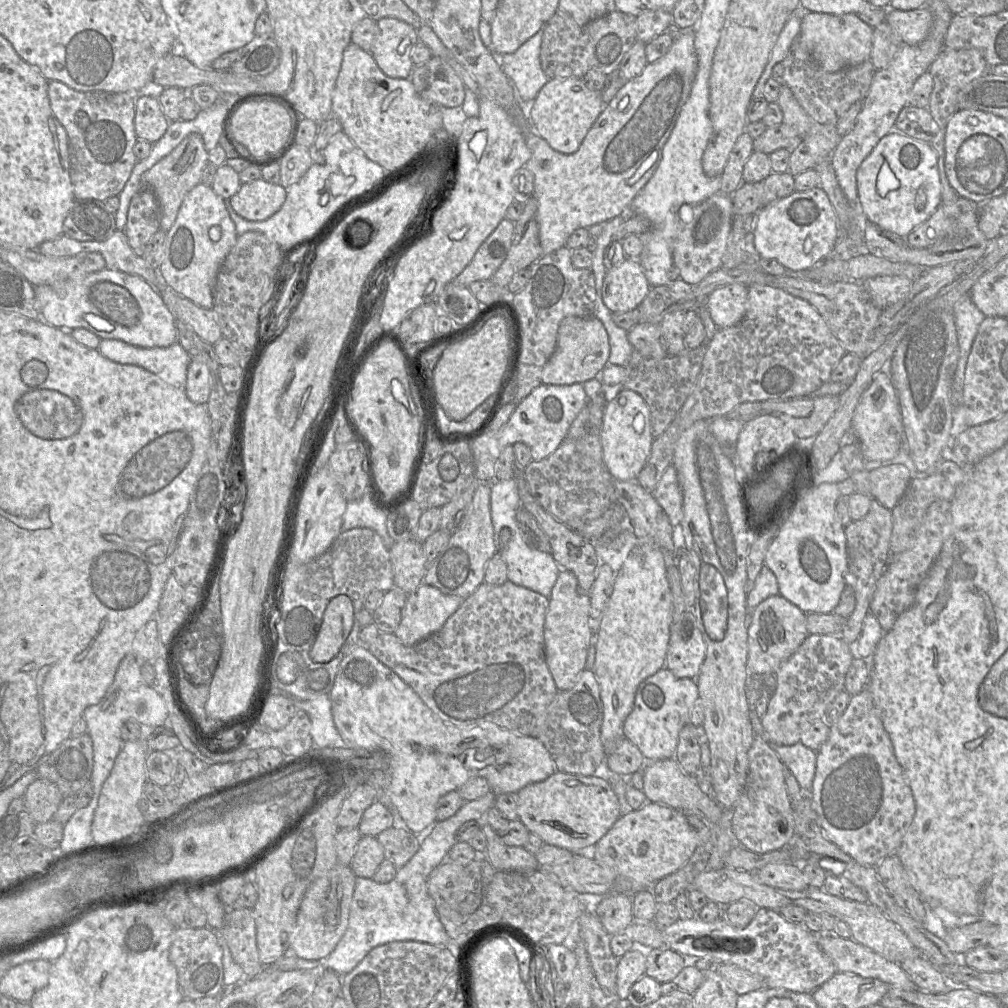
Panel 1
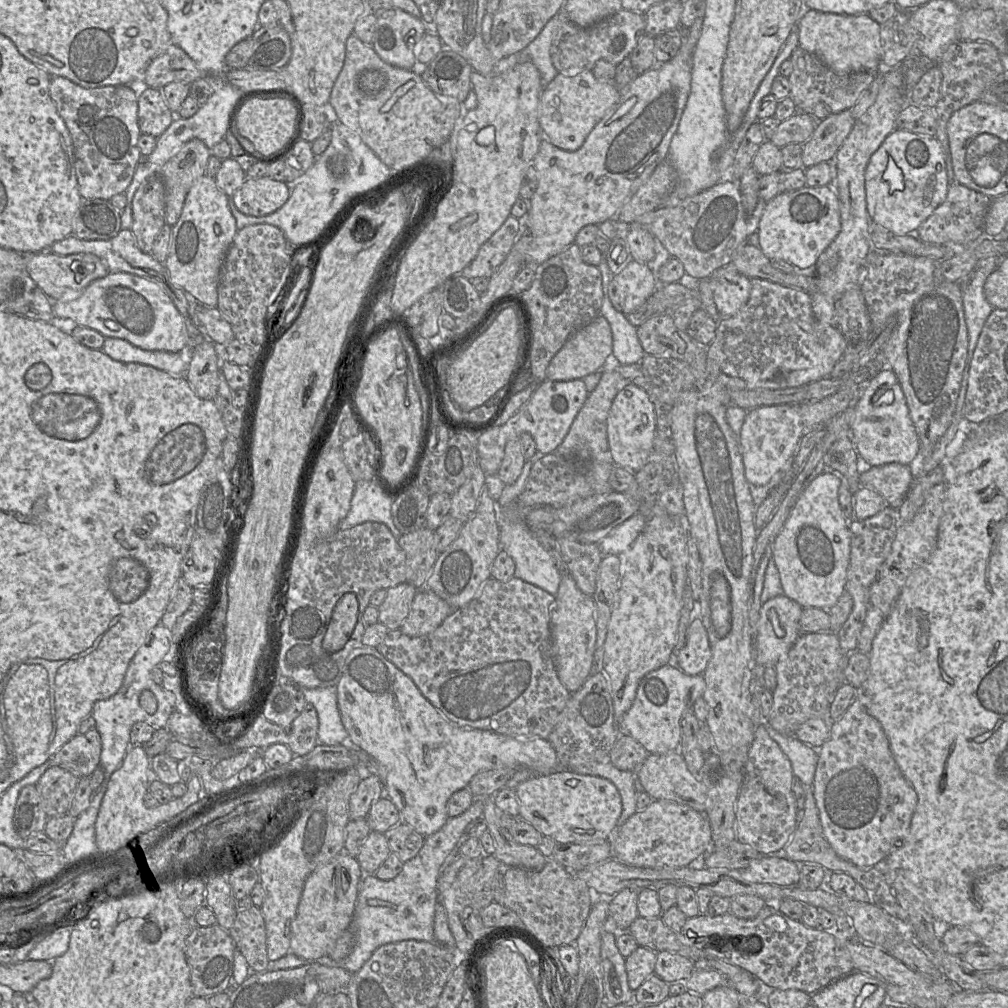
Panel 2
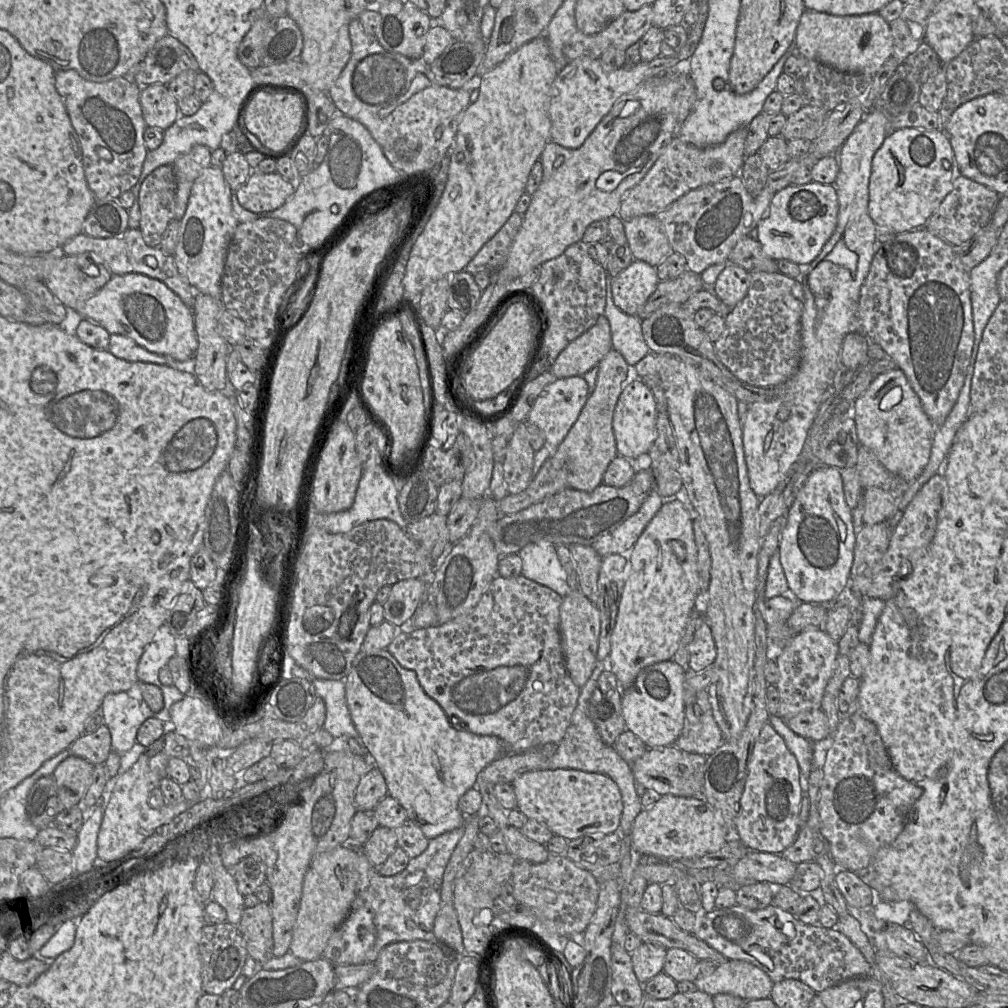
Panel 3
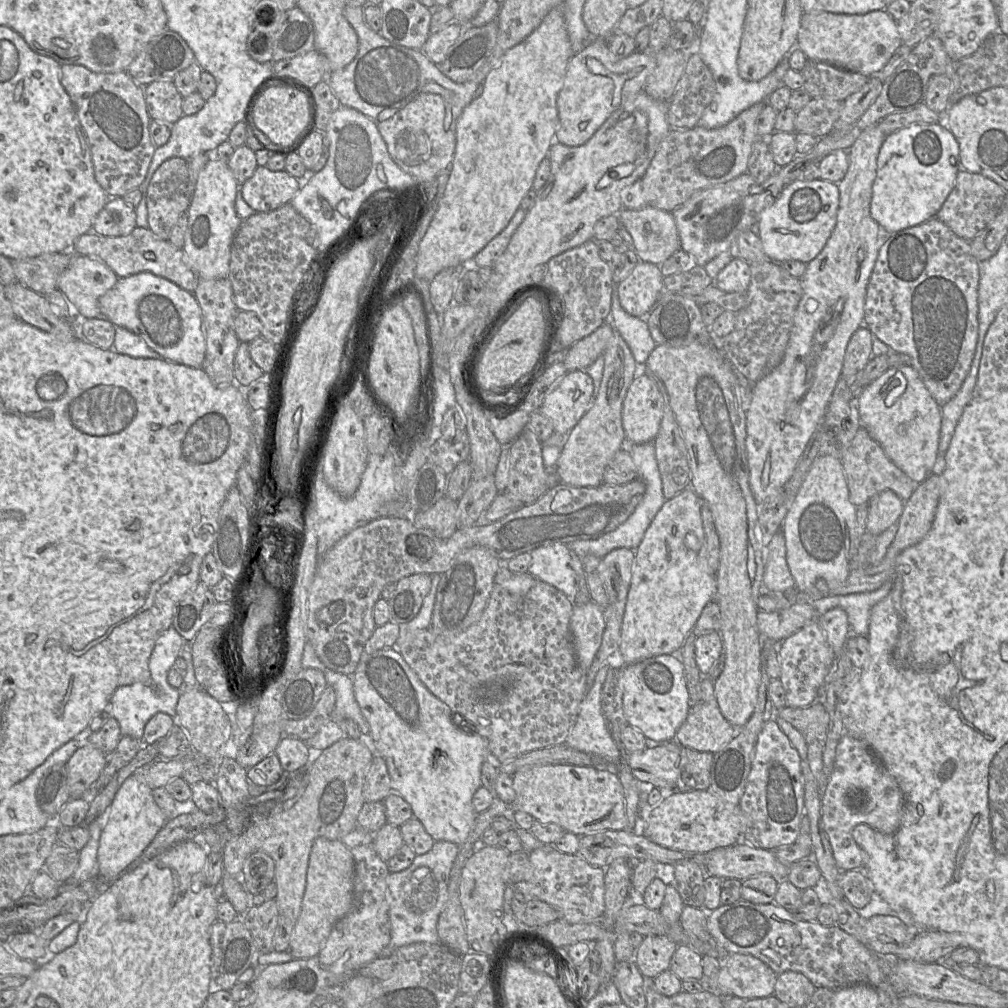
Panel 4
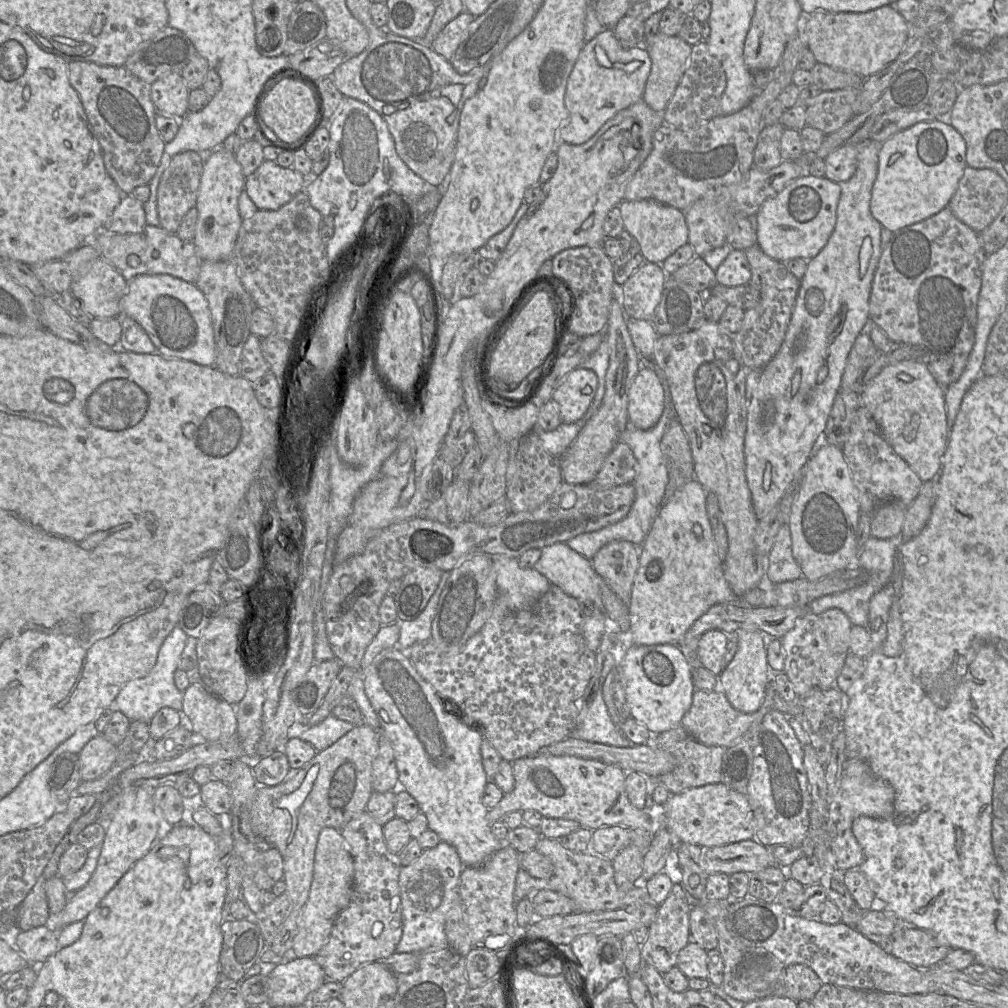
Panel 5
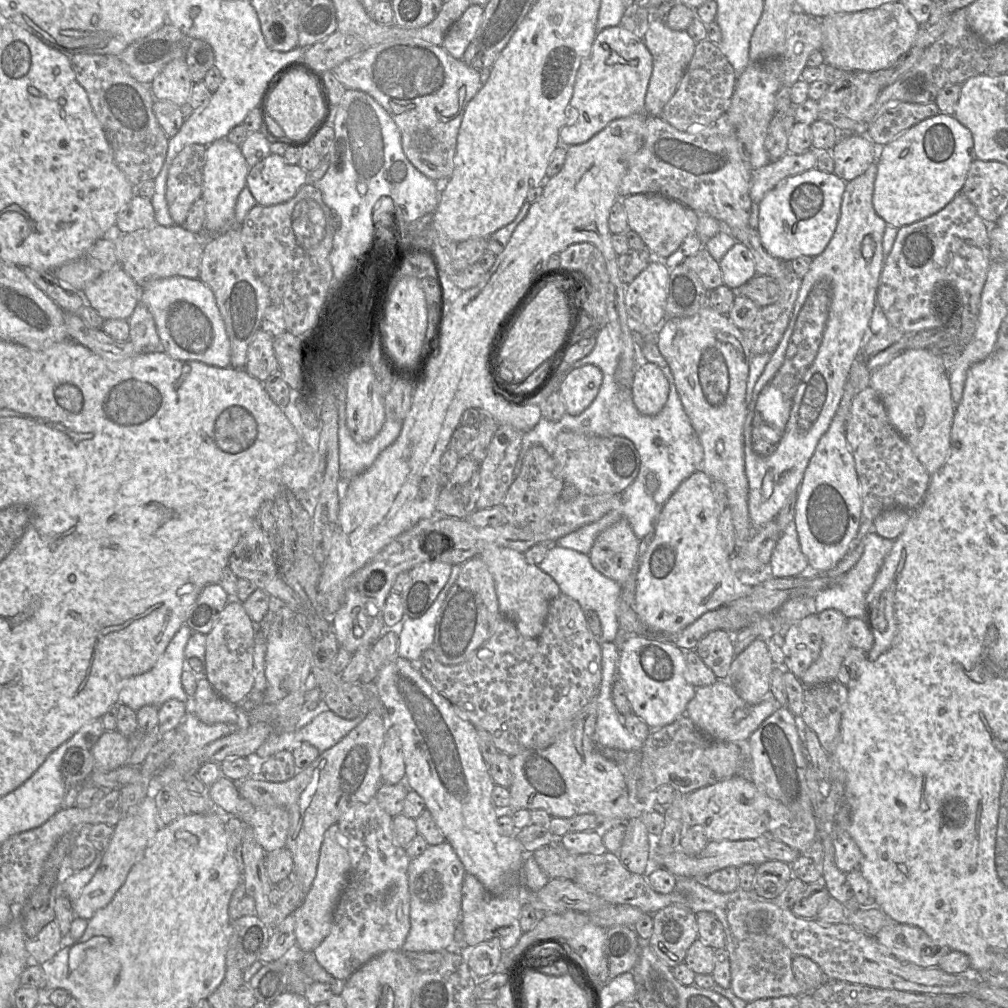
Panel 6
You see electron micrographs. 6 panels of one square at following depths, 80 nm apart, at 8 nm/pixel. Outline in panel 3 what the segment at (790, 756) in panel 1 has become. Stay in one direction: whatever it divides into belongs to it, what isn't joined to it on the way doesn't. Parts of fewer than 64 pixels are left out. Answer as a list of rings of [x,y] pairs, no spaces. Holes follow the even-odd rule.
[[[778,715],[770,716],[769,723],[784,739],[787,748],[795,756],[800,773],[809,777],[812,768],[813,744],[809,740],[795,734]]]

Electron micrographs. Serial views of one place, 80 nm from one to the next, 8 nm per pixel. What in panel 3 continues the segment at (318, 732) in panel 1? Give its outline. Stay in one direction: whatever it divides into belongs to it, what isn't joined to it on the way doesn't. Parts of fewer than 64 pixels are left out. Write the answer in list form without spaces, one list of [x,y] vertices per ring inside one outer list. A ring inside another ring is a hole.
[[[312,679],[312,683],[316,695],[325,703],[323,728],[335,738],[331,748],[343,748],[336,739],[342,736],[359,737],[348,709],[344,680]]]

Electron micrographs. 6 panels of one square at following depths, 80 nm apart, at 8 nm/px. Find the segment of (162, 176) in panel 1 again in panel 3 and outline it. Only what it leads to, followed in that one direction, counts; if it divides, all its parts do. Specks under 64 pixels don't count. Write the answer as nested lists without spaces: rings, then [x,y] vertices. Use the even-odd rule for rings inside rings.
[[[197,144],[173,163],[176,177],[174,219],[181,220],[184,216],[195,180],[204,169],[211,166],[211,151],[208,147]]]

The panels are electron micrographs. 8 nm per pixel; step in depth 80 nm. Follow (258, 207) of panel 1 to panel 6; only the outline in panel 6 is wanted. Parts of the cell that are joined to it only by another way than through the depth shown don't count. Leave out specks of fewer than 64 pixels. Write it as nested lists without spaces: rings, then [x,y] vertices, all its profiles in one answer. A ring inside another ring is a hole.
[[[272,153],[250,168],[246,186],[257,204],[277,205],[292,199],[306,184],[307,175],[298,164],[288,164],[283,156]]]

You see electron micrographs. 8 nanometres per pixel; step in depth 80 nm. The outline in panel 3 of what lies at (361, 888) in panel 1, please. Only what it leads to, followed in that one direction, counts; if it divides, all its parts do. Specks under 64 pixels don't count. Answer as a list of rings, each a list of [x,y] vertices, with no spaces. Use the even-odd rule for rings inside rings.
[[[465,824],[430,839],[426,850],[410,859],[401,873],[393,876],[374,873],[371,884],[374,890],[372,909],[377,932],[375,943],[367,952],[364,963],[374,963],[382,948],[392,943],[414,940],[437,942],[434,921],[440,908],[443,875],[455,847],[464,835]]]

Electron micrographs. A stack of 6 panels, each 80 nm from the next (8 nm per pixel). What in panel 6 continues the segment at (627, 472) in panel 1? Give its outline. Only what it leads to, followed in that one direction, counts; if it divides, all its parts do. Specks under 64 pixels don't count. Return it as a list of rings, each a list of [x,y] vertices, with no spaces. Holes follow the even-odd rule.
[[[647,362],[636,369],[631,385],[633,403],[643,415],[658,414],[669,396],[669,382],[662,369]]]

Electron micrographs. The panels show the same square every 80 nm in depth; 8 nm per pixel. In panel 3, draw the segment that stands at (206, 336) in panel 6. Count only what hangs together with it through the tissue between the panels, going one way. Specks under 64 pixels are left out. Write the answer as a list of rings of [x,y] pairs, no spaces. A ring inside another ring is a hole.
[[[143,274],[112,275],[78,313],[110,334],[129,337],[146,350],[178,362],[193,360],[198,348],[193,311],[163,282]]]

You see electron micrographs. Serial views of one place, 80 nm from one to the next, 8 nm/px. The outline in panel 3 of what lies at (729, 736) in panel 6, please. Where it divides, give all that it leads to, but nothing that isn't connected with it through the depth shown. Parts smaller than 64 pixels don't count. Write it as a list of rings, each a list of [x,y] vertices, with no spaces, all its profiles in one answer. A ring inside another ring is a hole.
[[[707,712],[701,715],[700,721],[695,725],[688,725],[685,719],[682,734],[674,745],[684,752],[708,757],[724,742],[712,712]]]

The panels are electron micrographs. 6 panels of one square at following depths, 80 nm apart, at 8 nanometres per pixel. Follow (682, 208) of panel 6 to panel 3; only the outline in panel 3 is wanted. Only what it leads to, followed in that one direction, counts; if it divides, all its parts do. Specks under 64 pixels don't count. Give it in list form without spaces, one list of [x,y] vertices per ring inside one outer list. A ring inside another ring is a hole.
[[[643,215],[624,222],[628,245],[635,260],[657,267],[672,252],[662,224],[654,215]]]

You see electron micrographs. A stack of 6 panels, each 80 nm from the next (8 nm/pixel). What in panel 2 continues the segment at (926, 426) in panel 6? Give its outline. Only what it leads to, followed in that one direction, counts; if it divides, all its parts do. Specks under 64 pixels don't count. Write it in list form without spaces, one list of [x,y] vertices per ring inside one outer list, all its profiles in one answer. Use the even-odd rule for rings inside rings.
[[[891,369],[881,370],[864,386],[854,408],[851,438],[860,458],[872,467],[888,463],[910,465],[919,454],[919,438],[906,398]]]

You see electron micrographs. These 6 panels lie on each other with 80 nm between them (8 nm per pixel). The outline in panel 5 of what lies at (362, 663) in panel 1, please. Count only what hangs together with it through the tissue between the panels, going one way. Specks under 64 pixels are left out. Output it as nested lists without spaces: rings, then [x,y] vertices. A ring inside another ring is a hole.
[[[399,648],[385,649],[380,652],[371,662],[371,664],[361,671],[361,675],[364,682],[365,693],[376,712],[379,720],[379,733],[384,735],[385,738],[391,743],[396,767],[398,771],[399,788],[407,791],[417,802],[420,807],[420,811],[426,816],[429,828],[434,831],[441,841],[449,843],[455,847],[461,861],[465,866],[480,866],[485,863],[495,852],[500,850],[506,845],[506,841],[497,839],[490,830],[490,824],[487,820],[488,810],[483,803],[482,797],[485,786],[489,782],[482,764],[482,756],[480,751],[481,742],[483,737],[476,727],[470,727],[462,719],[455,707],[452,707],[449,702],[443,700],[434,688],[426,682],[416,671],[415,667],[408,658],[406,652]]]

